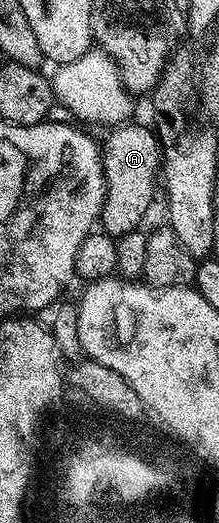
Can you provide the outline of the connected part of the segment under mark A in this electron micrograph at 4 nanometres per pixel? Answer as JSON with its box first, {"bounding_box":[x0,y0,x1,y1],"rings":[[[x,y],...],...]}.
{"bounding_box":[101,121,161,237],"rings":[[[137,121],[126,122],[107,133],[107,140],[101,143],[106,183],[101,227],[108,235],[118,237],[144,226],[143,218],[155,199],[155,182],[161,179],[161,139]]]}

